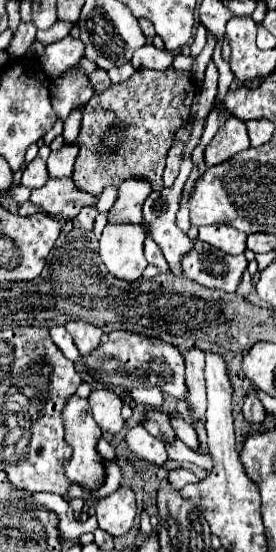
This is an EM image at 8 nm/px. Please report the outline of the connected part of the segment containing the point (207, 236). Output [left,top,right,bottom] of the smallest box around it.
[199,226,245,254]

